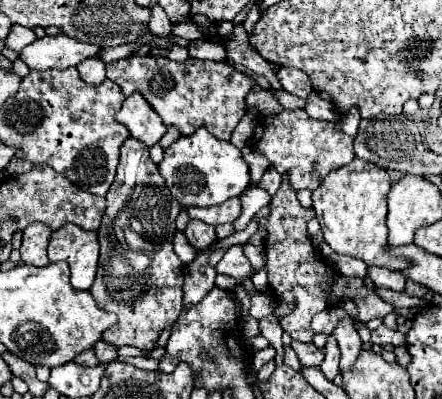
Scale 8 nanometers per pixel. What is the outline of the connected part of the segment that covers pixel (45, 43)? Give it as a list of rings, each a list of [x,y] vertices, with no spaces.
[[[67,35],[57,37],[43,37],[19,53],[19,59],[29,65],[29,69],[35,71],[47,71],[47,69],[67,69],[79,65],[87,57],[97,57],[101,49],[89,43],[79,43]]]

